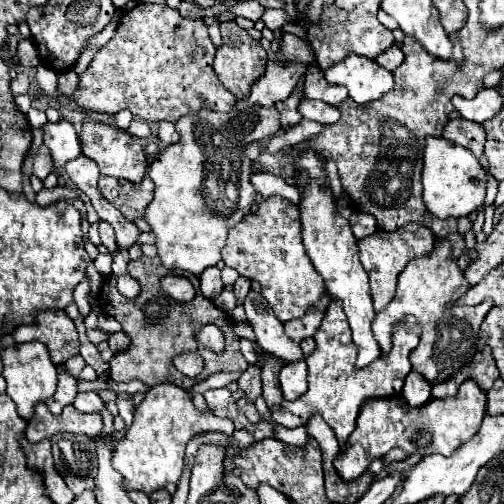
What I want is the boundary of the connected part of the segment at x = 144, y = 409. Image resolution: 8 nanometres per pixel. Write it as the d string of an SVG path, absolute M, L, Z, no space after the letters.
M176 384L152 386L146 392L144 400L136 406L132 426L126 430L124 438L112 452L112 464L122 474L124 488L150 494L158 488L164 488L168 482L176 484L184 466L186 442L204 430L224 432L232 436L234 424L230 418L212 414L212 410L198 410L192 402L192 396Z

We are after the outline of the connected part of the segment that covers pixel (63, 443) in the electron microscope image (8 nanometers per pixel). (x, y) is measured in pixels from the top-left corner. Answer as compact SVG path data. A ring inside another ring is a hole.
M56 434L52 438L52 456L54 468L60 472L68 488L80 496L84 490L94 490L94 476L96 476L96 442L84 434Z

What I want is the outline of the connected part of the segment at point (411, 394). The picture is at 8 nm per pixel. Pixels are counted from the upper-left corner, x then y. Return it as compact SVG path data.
M412 370L410 376L406 378L404 382L404 388L402 388L402 396L406 398L406 402L410 406L422 406L430 400L430 390L432 386L428 382L422 380L424 376L420 376L420 372Z

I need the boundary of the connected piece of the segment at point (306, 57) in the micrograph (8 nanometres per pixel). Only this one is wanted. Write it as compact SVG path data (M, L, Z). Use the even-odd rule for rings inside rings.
M284 34L278 58L288 60L288 62L300 62L300 64L306 64L306 66L316 62L314 50L302 38L298 38L294 34Z

